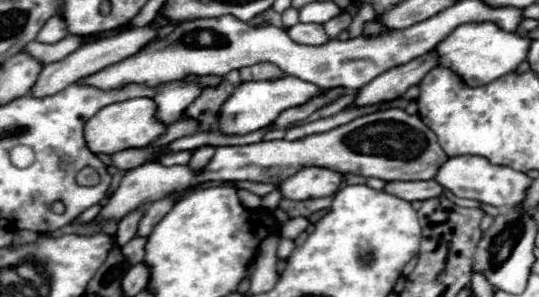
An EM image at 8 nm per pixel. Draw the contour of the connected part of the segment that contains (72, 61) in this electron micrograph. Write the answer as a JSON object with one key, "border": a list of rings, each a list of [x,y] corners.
{"border":[[[148,23],[144,27],[128,29],[120,35],[116,35],[116,37],[110,37],[110,39],[98,39],[98,41],[92,41],[92,43],[84,43],[80,49],[70,53],[66,59],[56,61],[52,65],[44,65],[36,85],[32,87],[32,95],[34,97],[46,97],[46,95],[52,95],[52,93],[60,93],[68,85],[76,83],[80,77],[86,77],[88,73],[96,73],[96,69],[104,69],[104,65],[114,65],[116,61],[122,61],[124,57],[130,57],[132,53],[138,53],[156,35],[158,35],[158,27],[154,23]]]}

